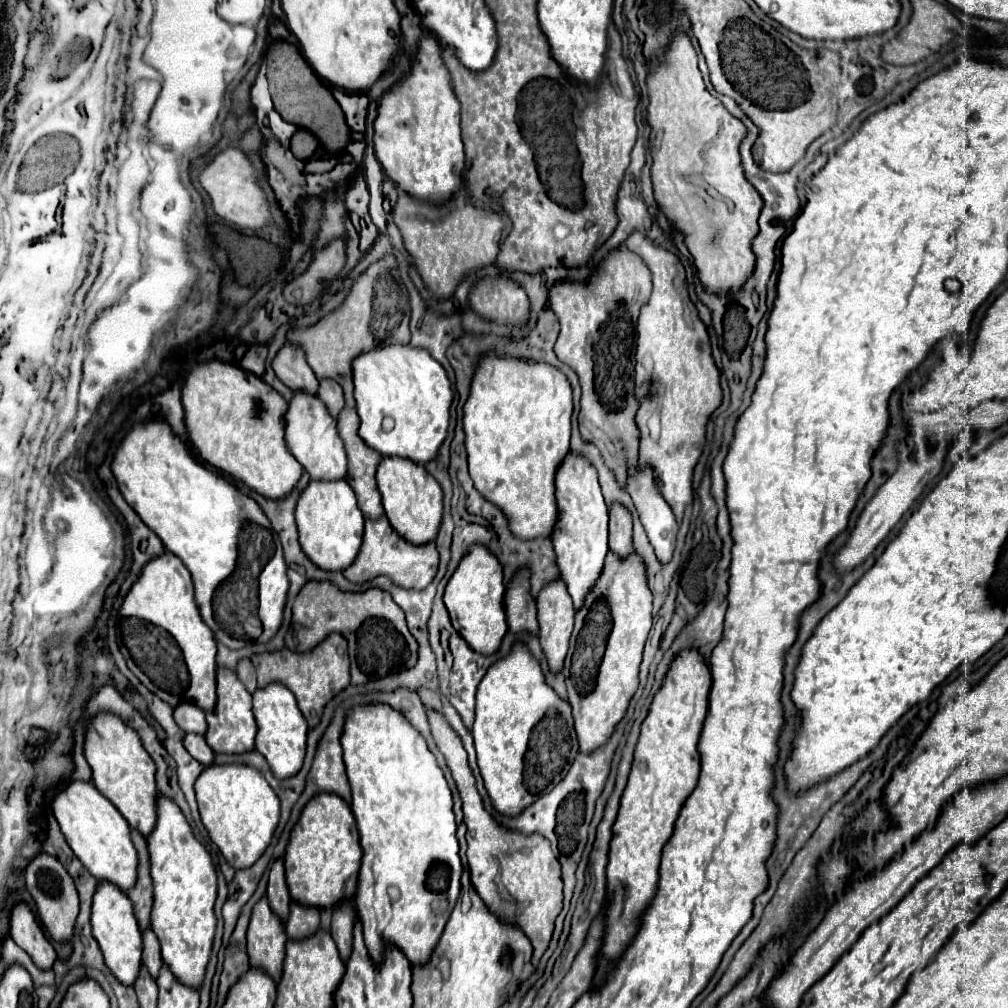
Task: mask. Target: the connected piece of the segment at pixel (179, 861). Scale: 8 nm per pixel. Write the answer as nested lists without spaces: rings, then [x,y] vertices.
[[[160,796],[156,828],[146,842],[154,880],[152,930],[160,940],[162,960],[184,986],[200,990],[216,934],[216,870],[206,848],[194,838],[180,808],[164,796]]]

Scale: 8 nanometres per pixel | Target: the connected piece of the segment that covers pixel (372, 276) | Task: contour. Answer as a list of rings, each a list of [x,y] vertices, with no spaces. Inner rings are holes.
[[[378,262],[378,264],[370,266],[360,276],[360,280],[356,280],[356,284],[352,286],[350,296],[346,298],[346,302],[338,310],[334,310],[324,320],[320,320],[318,324],[314,324],[314,326],[310,326],[306,330],[292,330],[288,334],[288,338],[304,350],[306,362],[310,364],[310,368],[314,370],[314,374],[316,374],[318,380],[332,378],[332,380],[340,382],[342,390],[344,390],[344,398],[346,398],[346,406],[348,408],[354,408],[354,396],[352,396],[354,394],[354,386],[352,386],[352,362],[360,354],[366,354],[366,352],[374,350],[380,344],[374,338],[374,334],[370,332],[370,320],[372,320],[374,286],[378,282],[382,266],[384,266],[384,262]]]

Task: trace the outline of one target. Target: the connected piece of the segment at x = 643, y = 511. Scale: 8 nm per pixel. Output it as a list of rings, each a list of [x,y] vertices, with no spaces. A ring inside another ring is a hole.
[[[638,466],[636,472],[632,472],[632,478],[628,478],[626,488],[636,504],[648,540],[656,550],[656,558],[660,560],[660,564],[668,564],[676,548],[678,524],[670,506],[660,498],[654,472]]]

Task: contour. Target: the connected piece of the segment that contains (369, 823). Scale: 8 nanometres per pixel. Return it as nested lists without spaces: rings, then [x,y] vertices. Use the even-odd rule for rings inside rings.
[[[376,704],[376,706],[366,706],[366,708],[354,708],[350,714],[348,714],[348,718],[346,718],[346,724],[344,724],[344,732],[342,732],[342,750],[344,750],[344,764],[346,764],[346,774],[348,774],[348,780],[350,780],[350,786],[352,786],[352,812],[354,812],[354,818],[356,818],[356,824],[358,824],[358,832],[360,832],[360,844],[362,844],[362,850],[364,850],[364,856],[362,856],[362,866],[360,866],[360,880],[358,880],[358,890],[356,890],[356,906],[358,906],[358,914],[360,914],[360,920],[362,920],[362,928],[364,928],[364,942],[366,942],[366,948],[368,948],[368,954],[370,954],[370,958],[372,958],[372,962],[376,962],[376,964],[382,964],[382,958],[384,958],[384,952],[386,952],[386,946],[396,946],[398,950],[402,950],[404,954],[406,954],[406,958],[410,960],[410,964],[412,964],[412,968],[414,966],[420,966],[420,964],[426,964],[428,962],[428,958],[432,958],[432,952],[434,952],[434,948],[436,948],[436,944],[438,944],[438,940],[440,940],[440,936],[442,936],[442,930],[444,930],[444,926],[446,926],[446,922],[448,922],[448,918],[450,918],[450,914],[452,914],[452,908],[454,908],[454,904],[456,904],[456,900],[458,900],[458,894],[460,894],[460,874],[462,874],[462,864],[460,864],[460,856],[458,856],[458,850],[460,850],[460,846],[458,846],[458,838],[456,838],[456,822],[454,822],[454,812],[452,812],[452,796],[450,796],[450,788],[448,788],[448,784],[446,784],[446,780],[444,780],[444,774],[442,774],[442,770],[438,768],[438,764],[436,764],[436,758],[434,758],[434,754],[428,750],[428,746],[426,746],[426,742],[424,742],[424,738],[408,724],[408,720],[400,714],[400,712],[396,712],[394,708],[390,708],[390,706],[384,706],[384,704]],[[430,868],[448,868],[448,884],[446,884],[446,888],[444,890],[440,890],[440,892],[436,892],[436,890],[430,890],[428,888],[428,884],[432,884],[432,872],[430,872]]]

